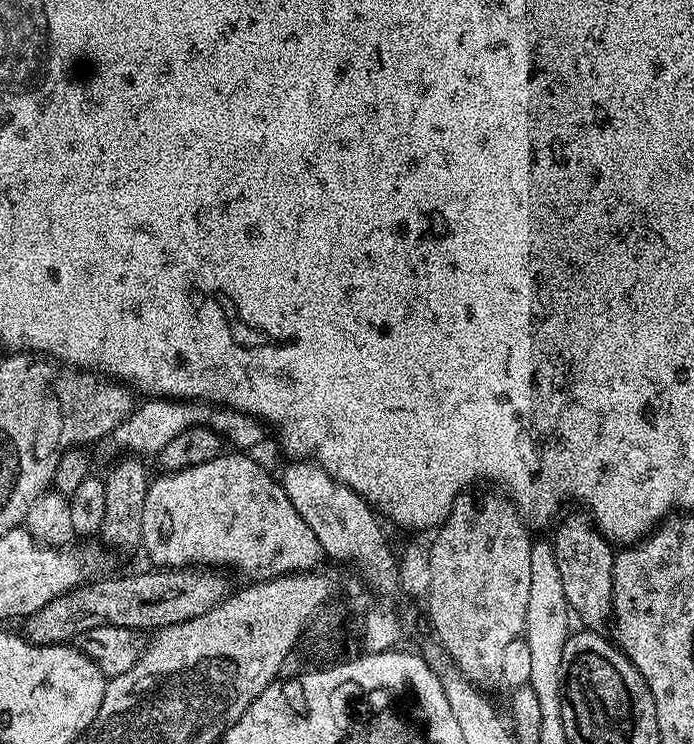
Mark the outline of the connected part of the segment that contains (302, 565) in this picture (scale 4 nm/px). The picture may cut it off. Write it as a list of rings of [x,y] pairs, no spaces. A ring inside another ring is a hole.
[[[240,450],[225,451],[202,466],[189,466],[177,472],[164,472],[148,485],[146,506],[142,506],[142,548],[148,551],[155,567],[160,570],[207,566],[213,570],[240,568],[252,582],[272,580],[276,576],[291,576],[301,570],[321,567],[324,556],[314,530],[302,522],[302,514],[294,510],[281,483],[252,457]]]

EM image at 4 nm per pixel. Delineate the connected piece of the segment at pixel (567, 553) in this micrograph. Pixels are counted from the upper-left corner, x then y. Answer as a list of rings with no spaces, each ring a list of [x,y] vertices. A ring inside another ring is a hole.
[[[583,511],[576,512],[573,516],[565,515],[564,524],[557,523],[556,537],[551,537],[550,543],[556,561],[558,562],[558,574],[562,578],[562,590],[566,590],[566,602],[570,602],[573,612],[576,613],[579,623],[588,630],[603,629],[603,624],[609,623],[612,616],[612,558],[613,545],[601,534],[595,523],[590,522],[589,517]]]

